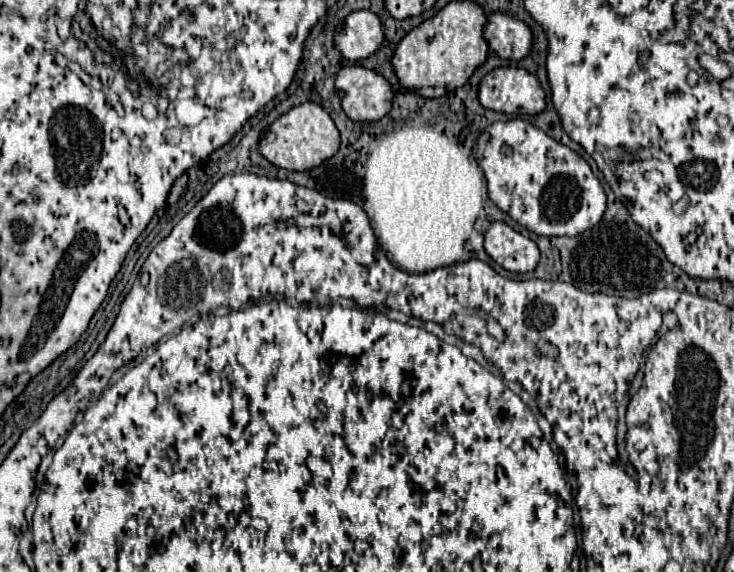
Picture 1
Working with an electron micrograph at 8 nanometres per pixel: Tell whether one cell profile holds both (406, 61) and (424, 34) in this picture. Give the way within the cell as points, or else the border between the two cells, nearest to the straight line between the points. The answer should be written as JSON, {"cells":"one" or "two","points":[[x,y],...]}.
{"cells":"one","points":[[408,42]]}

